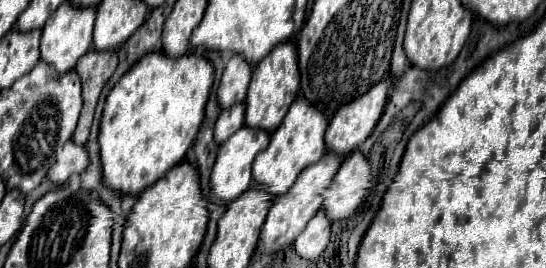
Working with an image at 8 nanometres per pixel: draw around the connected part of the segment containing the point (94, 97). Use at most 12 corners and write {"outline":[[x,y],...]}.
{"outline":[[89,50],[75,70],[83,84],[83,110],[75,144],[85,144],[99,94],[115,72],[115,50]]}

